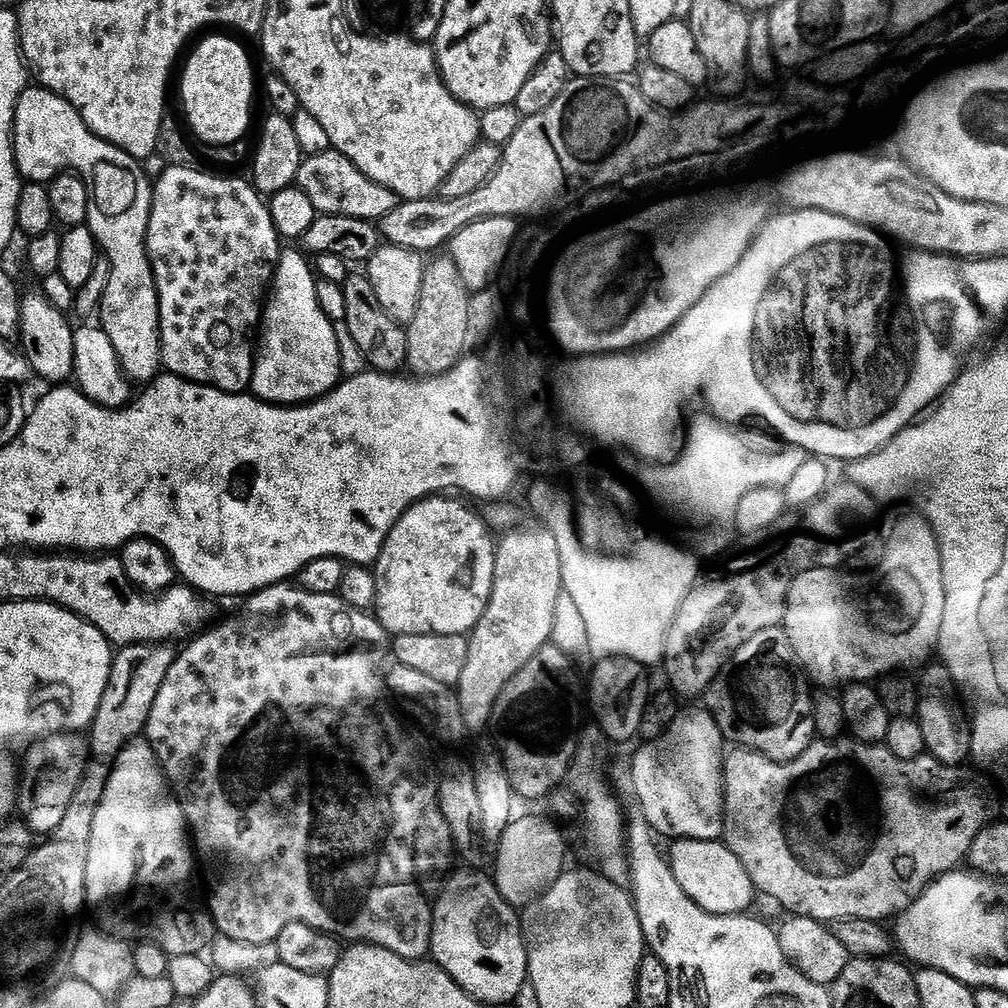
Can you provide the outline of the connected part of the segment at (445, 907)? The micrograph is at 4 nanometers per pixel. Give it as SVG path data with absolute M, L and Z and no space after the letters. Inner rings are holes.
M460 870L460 873L458 873L457 876L454 877L453 880L450 881L449 884L446 885L445 888L441 890L440 897L437 898L436 904L435 904L435 900L434 900L434 907L431 909L431 913L432 913L432 943L430 945L430 956L431 956L431 959L434 961L436 967L441 968L442 971L444 971L444 973L446 973L451 978L451 980L454 981L460 987L460 989L462 989L462 991L464 991L466 994L470 994L476 1000L479 1000L481 1005L488 1006L488 1004L508 1004L511 1002L512 999L515 998L516 995L519 994L520 991L523 990L523 988L525 991L526 981L528 980L528 949L525 948L525 946L524 946L524 934L521 929L520 921L518 919L517 913L514 911L512 905L507 904L507 902L505 900L503 900L503 898L500 896L500 892L498 891L498 889L496 889L495 883L493 883L493 881L491 879L489 879L489 877L487 880L487 878L484 876L474 876L474 875L478 875L478 874L473 874L471 871L468 871L468 870Z

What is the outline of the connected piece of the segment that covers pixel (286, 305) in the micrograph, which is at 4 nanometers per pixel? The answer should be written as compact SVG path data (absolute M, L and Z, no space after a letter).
M303 251L279 253L260 323L262 342L253 361L251 391L265 403L277 406L298 406L327 395L341 383L341 341L336 341L335 325L321 309L317 300L317 277L313 274Z

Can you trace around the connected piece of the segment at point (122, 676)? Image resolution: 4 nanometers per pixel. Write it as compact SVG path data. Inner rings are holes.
M130 644L124 647L121 647L119 651L115 653L112 657L112 668L108 672L108 685L106 690L102 694L102 702L98 706L96 711L96 717L92 719L90 725L90 733L92 732L92 737L87 737L86 744L90 749L90 755L93 758L98 758L102 762L106 762L106 766L114 767L115 760L118 758L119 754L123 749L129 744L134 738L139 737L141 733L145 731L148 727L148 719L150 718L150 710L154 706L154 698L158 698L158 690L162 686L162 682L166 682L166 674L170 670L170 666L176 661L177 653L175 651L171 652L171 647L161 646L158 644Z

